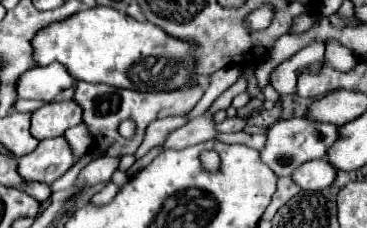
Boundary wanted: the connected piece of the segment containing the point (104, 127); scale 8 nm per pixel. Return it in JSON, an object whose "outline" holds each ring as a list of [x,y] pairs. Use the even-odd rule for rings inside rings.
{"outline":[[[78,82],[76,84],[76,92],[74,92],[74,102],[82,108],[82,122],[86,124],[86,128],[90,130],[90,134],[94,136],[94,146],[90,150],[90,154],[94,158],[100,156],[112,156],[112,158],[122,158],[126,154],[134,154],[142,143],[145,130],[152,122],[158,118],[168,118],[168,116],[184,116],[188,114],[196,102],[202,98],[202,88],[200,86],[190,86],[190,88],[182,88],[176,92],[132,92],[132,90],[120,90],[120,88],[106,88],[106,84],[86,84],[86,82]],[[122,120],[134,120],[136,122],[136,136],[126,140],[118,134],[118,124]]]}

